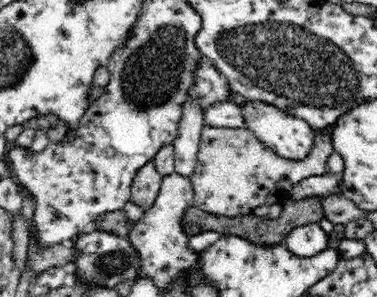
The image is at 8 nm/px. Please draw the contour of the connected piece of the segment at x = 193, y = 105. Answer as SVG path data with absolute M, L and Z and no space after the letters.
M205 57L201 59L200 63L195 70L193 86L189 88L187 100L183 103L183 116L178 122L177 138L172 142L173 151L175 151L174 171L189 178L195 172L197 150L199 150L202 129L204 128L204 108L218 102L231 101L230 84L227 78L219 73Z

